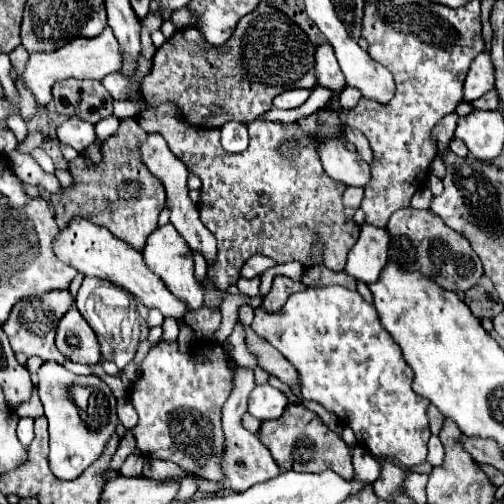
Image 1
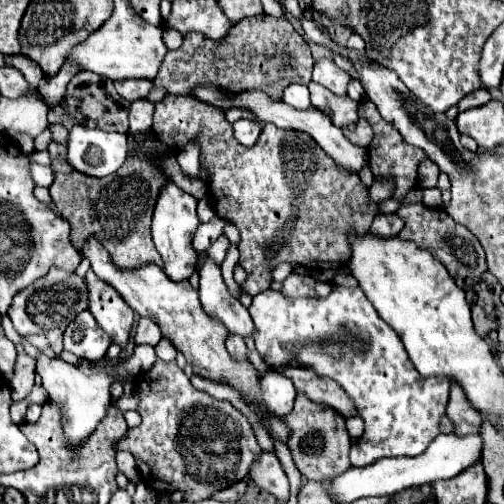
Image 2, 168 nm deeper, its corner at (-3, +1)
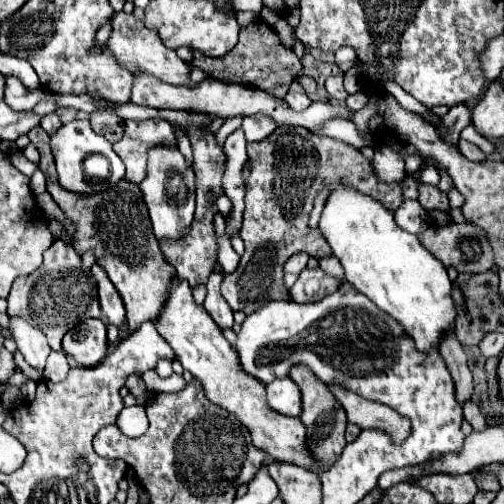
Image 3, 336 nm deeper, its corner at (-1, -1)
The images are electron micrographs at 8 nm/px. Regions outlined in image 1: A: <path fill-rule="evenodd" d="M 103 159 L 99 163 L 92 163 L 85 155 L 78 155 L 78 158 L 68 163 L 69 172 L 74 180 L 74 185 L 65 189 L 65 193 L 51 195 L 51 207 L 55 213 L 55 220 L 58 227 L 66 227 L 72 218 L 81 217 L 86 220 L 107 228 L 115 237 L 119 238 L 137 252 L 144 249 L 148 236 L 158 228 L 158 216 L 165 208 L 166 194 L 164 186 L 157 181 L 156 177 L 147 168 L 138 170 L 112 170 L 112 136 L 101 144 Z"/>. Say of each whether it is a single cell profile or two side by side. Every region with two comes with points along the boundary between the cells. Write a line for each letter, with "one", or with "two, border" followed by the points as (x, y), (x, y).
A: one

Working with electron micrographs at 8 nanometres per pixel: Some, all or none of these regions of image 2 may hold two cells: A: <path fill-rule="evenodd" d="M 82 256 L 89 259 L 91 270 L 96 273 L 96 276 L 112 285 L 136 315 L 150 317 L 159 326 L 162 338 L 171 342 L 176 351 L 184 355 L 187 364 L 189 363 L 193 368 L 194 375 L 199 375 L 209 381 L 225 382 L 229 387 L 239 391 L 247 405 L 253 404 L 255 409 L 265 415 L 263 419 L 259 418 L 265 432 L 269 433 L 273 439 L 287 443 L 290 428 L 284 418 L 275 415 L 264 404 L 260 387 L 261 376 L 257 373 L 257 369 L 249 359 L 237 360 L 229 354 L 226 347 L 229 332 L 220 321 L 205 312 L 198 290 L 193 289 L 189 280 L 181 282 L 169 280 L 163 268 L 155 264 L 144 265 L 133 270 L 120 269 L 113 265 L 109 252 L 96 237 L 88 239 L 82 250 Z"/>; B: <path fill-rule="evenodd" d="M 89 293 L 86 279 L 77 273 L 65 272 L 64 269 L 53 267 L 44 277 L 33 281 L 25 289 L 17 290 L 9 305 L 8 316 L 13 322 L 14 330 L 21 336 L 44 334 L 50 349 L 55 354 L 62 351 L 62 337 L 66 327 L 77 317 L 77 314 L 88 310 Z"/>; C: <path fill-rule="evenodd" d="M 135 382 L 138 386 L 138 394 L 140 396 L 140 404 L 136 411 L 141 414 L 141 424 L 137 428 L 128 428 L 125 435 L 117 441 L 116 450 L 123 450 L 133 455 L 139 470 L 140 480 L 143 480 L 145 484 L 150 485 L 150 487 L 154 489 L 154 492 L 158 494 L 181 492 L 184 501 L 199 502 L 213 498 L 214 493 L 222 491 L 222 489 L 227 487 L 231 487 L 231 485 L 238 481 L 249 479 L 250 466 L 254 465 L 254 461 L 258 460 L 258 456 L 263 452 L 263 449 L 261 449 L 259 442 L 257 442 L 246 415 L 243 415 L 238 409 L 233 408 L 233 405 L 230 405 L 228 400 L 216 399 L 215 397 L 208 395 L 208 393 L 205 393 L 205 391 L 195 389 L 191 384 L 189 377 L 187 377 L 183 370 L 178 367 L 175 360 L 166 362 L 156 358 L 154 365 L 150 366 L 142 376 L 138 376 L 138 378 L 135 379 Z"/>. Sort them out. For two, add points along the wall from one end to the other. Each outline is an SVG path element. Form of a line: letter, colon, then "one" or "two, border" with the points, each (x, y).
A: one
B: one
C: one

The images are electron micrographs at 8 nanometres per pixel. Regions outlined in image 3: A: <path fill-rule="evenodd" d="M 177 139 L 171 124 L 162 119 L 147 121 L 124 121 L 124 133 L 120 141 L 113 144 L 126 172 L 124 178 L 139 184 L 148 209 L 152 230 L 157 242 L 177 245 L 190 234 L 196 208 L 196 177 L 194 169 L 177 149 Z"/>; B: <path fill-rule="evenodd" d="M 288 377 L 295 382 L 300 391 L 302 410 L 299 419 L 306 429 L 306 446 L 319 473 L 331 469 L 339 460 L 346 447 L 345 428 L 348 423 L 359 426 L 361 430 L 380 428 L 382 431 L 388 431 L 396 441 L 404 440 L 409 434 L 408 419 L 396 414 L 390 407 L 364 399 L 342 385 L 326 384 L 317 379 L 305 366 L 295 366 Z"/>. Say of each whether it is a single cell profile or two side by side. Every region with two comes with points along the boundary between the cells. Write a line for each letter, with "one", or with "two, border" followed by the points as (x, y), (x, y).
A: two, border (176, 148), (154, 146), (147, 153), (146, 176), (140, 184)
B: two, border (328, 384), (328, 390), (341, 405), (348, 422)

